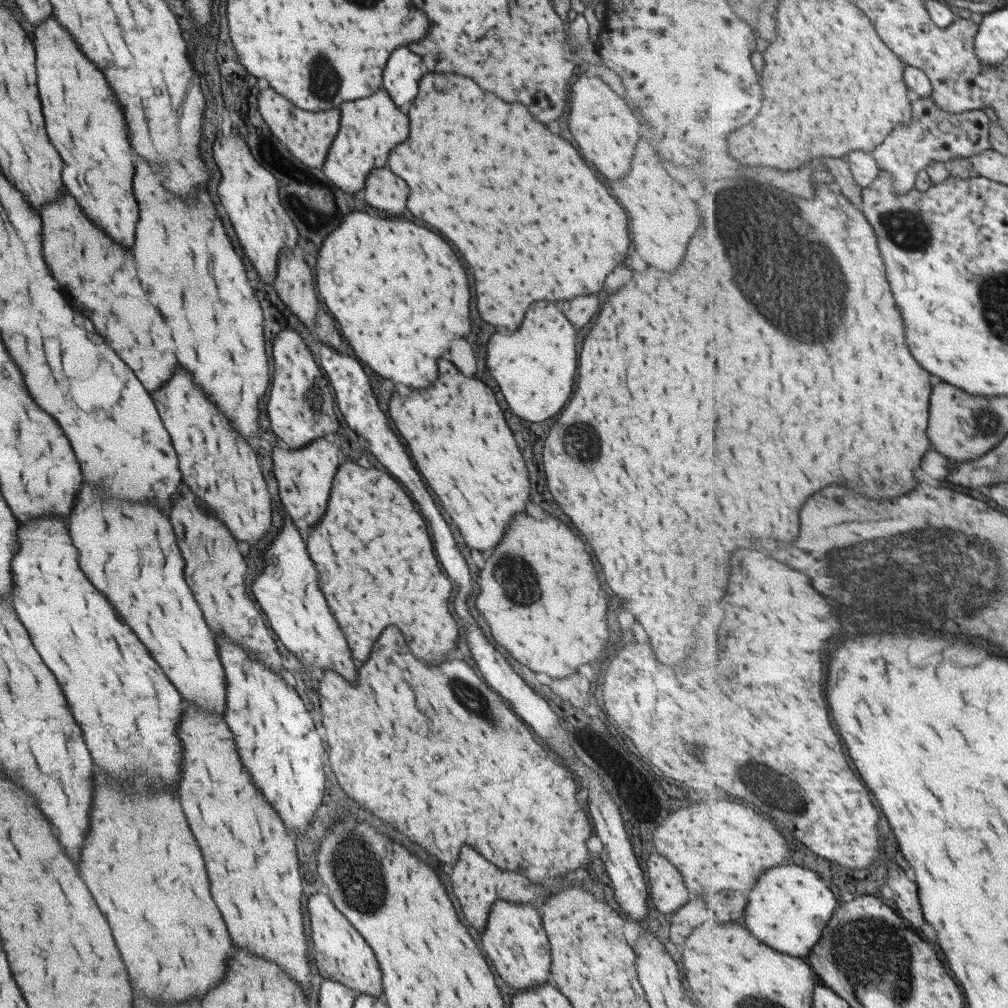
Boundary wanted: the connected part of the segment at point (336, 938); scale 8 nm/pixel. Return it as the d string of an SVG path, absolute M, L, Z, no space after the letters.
M325 891L316 893L308 899L308 914L314 944L314 960L320 975L326 980L348 987L355 994L382 997L382 972L374 951L364 942L364 938L352 923L333 905Z

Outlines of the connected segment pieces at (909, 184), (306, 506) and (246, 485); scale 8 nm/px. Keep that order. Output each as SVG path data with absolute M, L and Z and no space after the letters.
M911 93L915 118L911 123L896 129L884 145L880 145L874 156L878 159L882 171L892 171L895 176L895 191L907 193L916 186L918 172L926 169L932 161L949 163L956 157L976 156L992 149L990 142L990 118L984 109L974 112L951 113L944 110L933 96L922 98Z
M317 438L310 444L294 450L276 442L276 448L273 447L271 457L274 476L278 482L278 494L287 512L286 515L291 518L294 526L300 530L300 534L306 540L310 528L314 528L316 522L326 512L332 478L336 474L338 460L340 460L340 448L324 438Z
M178 370L168 386L155 390L151 397L178 455L181 482L226 525L244 551L249 551L266 538L272 524L272 502L260 470L256 443L250 448L228 426L221 410L204 398L186 370Z

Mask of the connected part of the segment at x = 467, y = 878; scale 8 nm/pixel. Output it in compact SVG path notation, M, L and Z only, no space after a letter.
M464 846L460 850L460 856L454 866L450 882L452 882L452 892L460 904L462 916L468 920L468 924L472 928L476 928L476 932L482 932L485 929L491 906L497 900L518 902L518 904L531 903L530 900L534 898L534 892L536 892L536 886L532 886L522 874L500 872L496 866L492 866L484 856L480 856L470 846Z

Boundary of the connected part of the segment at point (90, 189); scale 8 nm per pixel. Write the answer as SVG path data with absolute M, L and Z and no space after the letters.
M54 18L34 30L38 96L45 129L63 160L64 189L75 197L84 214L114 242L132 248L138 222L138 204L132 194L136 156L126 152L126 122L102 71L83 54L72 34Z

